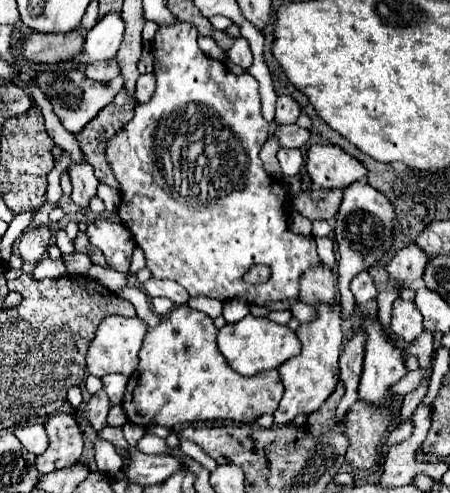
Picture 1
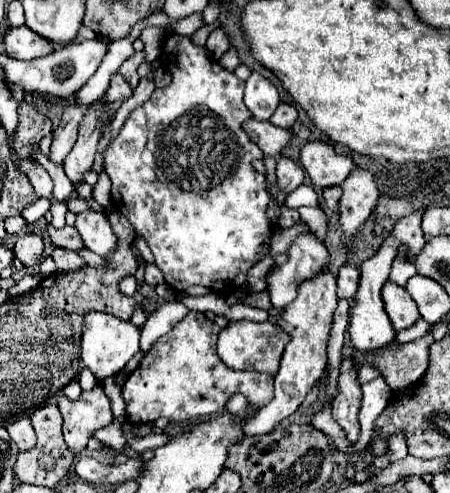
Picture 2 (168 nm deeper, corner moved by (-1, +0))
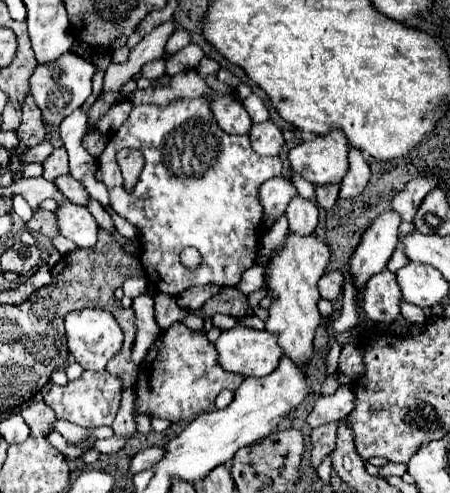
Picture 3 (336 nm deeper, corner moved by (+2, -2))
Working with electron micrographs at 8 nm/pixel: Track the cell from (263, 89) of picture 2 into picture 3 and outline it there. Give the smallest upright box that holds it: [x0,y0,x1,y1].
[243,94,269,124]

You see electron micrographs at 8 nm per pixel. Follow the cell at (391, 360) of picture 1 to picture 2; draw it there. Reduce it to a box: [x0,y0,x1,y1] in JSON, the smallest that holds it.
[348,236,398,354]

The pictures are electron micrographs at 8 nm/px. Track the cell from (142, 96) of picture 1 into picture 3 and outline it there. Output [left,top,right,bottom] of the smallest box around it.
[141,58,165,78]

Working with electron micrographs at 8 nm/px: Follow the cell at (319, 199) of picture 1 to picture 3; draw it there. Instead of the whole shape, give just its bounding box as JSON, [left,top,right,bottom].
[315,184,339,210]

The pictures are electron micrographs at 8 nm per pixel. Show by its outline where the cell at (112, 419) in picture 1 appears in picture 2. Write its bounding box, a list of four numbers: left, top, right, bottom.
[94,418,126,452]

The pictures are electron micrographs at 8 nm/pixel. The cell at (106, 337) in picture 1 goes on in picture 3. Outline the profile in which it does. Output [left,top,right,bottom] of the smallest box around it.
[65,310,123,370]

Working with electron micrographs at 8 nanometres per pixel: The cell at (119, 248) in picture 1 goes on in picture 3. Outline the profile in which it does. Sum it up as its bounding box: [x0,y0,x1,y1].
[55,202,97,248]

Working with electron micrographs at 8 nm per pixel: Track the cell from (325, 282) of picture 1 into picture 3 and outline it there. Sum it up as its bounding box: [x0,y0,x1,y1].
[287,194,317,234]

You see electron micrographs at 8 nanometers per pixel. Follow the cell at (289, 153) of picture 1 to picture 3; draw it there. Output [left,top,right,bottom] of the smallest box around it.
[259,176,297,222]

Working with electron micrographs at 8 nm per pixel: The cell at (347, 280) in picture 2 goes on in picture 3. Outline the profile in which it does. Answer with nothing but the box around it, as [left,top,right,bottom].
[319,270,343,300]

